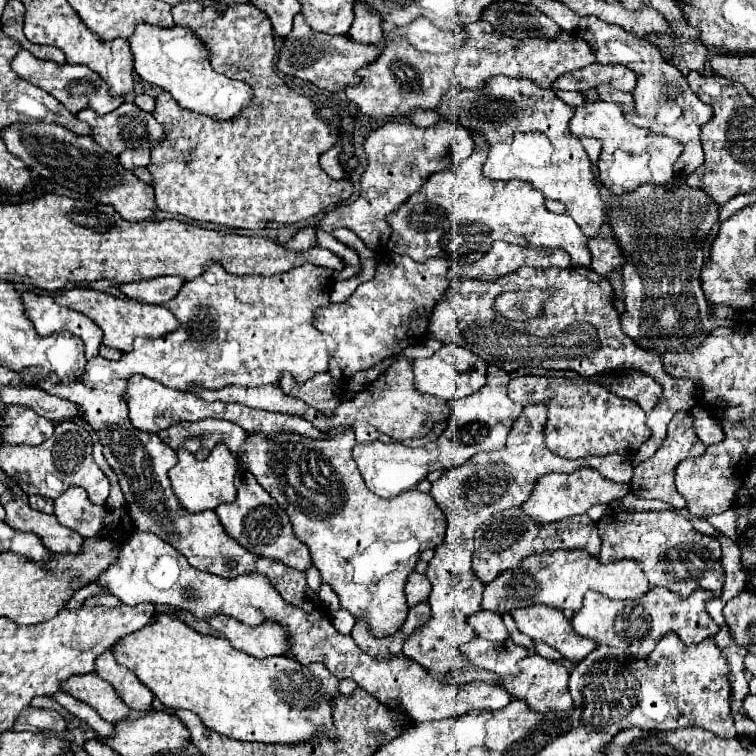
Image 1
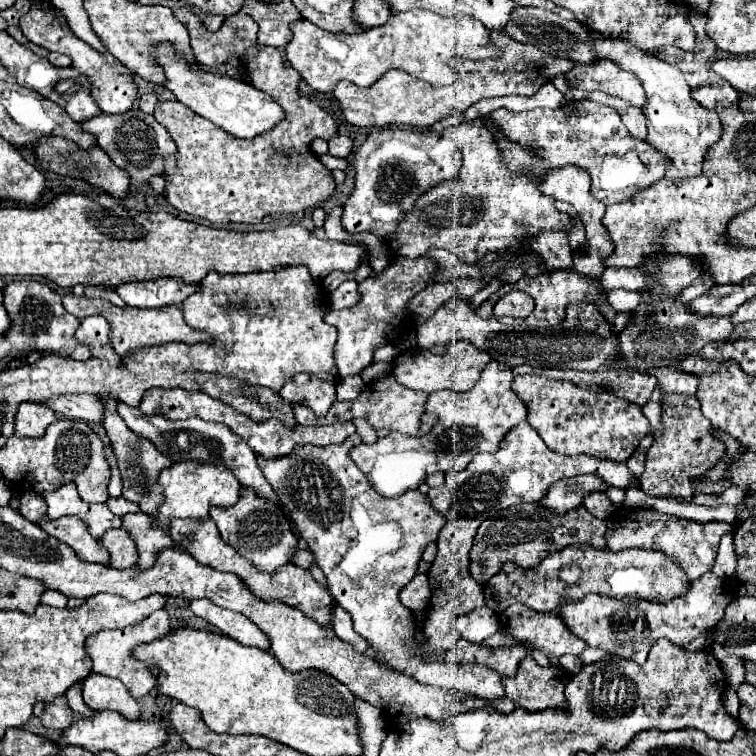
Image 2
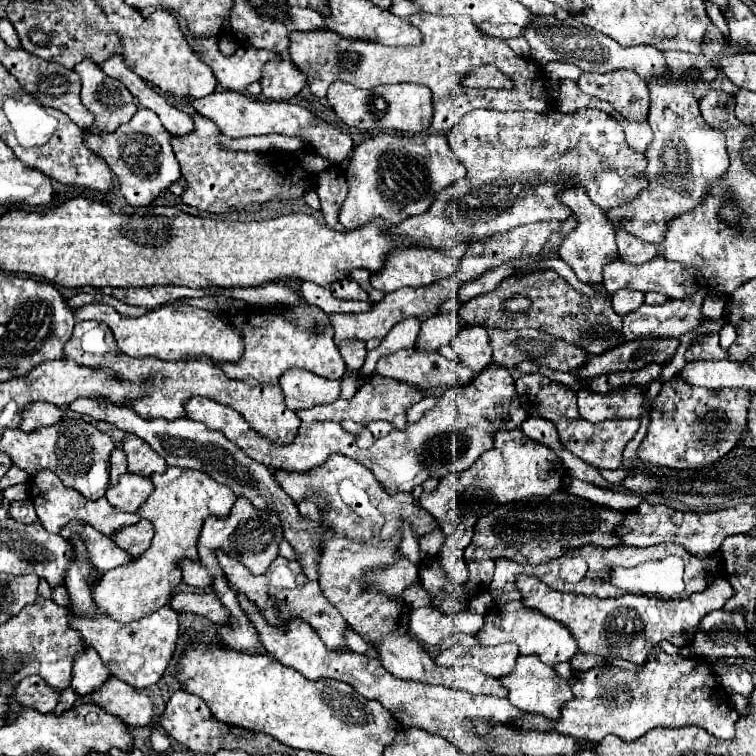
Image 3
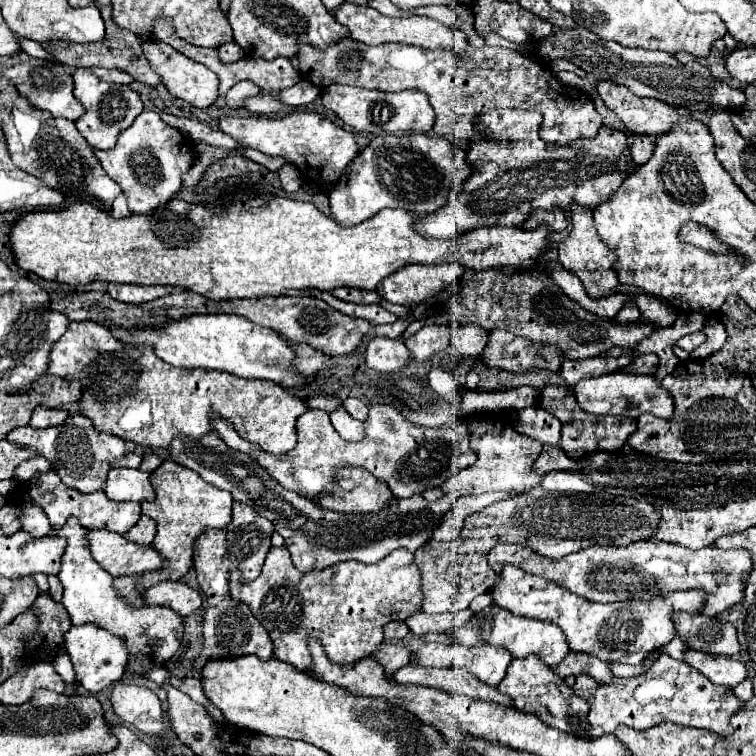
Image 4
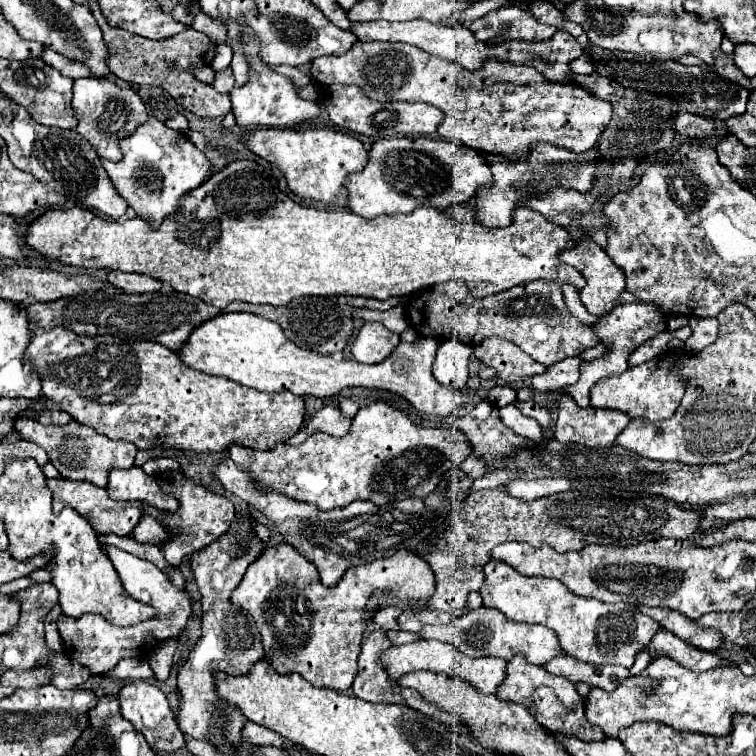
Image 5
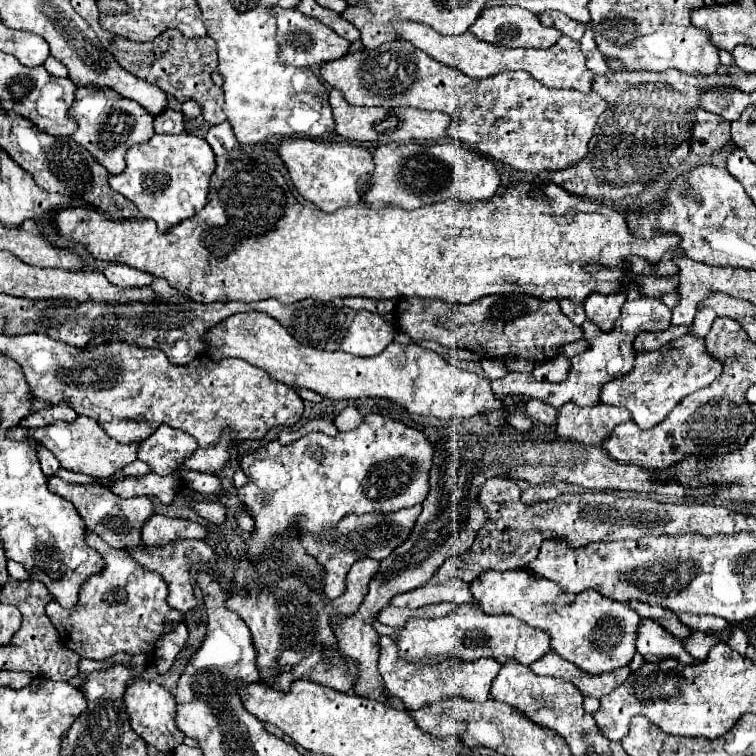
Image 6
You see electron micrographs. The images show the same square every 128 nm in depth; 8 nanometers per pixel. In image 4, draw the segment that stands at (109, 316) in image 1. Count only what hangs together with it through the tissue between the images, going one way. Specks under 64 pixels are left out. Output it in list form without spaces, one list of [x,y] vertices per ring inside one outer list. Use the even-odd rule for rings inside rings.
[[[196,314],[196,316],[184,316],[180,320],[170,320],[162,328],[142,328],[142,330],[132,330],[132,332],[124,330],[124,328],[116,328],[114,324],[106,324],[106,326],[112,330],[116,340],[130,344],[130,346],[150,346],[158,358],[162,358],[164,362],[168,362],[172,366],[222,370],[222,372],[230,372],[230,374],[246,378],[246,380],[256,380],[256,378],[272,380],[284,388],[292,388],[292,386],[300,384],[302,380],[312,380],[312,378],[304,378],[304,376],[296,374],[296,372],[290,372],[290,362],[294,360],[294,352],[286,346],[286,342],[280,338],[278,332],[274,332],[270,328],[260,328],[242,316]]]

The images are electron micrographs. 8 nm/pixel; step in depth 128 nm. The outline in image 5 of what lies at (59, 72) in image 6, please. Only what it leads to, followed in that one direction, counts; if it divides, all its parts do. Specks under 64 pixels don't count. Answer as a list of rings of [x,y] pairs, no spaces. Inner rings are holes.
[[[44,48],[44,52],[42,52],[40,58],[42,58],[48,66],[56,68],[62,76],[68,76],[68,78],[72,78],[72,80],[76,80],[76,78],[92,78],[92,72],[90,72],[86,66],[80,66],[78,62],[68,60],[66,56],[60,56],[60,54],[52,52],[50,48]]]

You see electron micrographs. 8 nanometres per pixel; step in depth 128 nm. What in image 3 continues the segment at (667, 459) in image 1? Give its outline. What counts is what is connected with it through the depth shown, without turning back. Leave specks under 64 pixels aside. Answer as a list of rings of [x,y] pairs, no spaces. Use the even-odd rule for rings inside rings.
[[[680,378],[664,382],[654,400],[648,434],[638,448],[638,458],[646,464],[674,470],[704,468],[740,444],[740,436],[746,428],[746,410],[748,392],[742,388],[724,388],[714,396],[710,390],[688,386]]]

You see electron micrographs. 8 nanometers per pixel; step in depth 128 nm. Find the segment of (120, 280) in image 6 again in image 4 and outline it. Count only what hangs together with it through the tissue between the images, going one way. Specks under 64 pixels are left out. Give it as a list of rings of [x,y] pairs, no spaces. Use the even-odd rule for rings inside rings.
[[[108,284],[108,294],[114,300],[130,302],[130,304],[142,304],[156,300],[160,296],[166,296],[174,292],[172,286],[136,286],[136,284]]]

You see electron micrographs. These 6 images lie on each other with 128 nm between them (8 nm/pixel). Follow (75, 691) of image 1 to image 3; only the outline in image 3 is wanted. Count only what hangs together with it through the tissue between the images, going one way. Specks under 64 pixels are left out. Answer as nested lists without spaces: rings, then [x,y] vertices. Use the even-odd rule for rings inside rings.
[[[108,678],[108,682],[96,688],[90,696],[94,704],[116,714],[128,726],[146,726],[154,716],[150,698],[118,678]]]

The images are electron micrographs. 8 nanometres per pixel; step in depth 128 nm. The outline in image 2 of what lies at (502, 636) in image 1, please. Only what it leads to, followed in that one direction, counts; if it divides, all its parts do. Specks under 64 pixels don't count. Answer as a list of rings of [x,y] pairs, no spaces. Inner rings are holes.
[[[488,606],[476,608],[470,614],[459,616],[454,621],[454,626],[460,632],[461,637],[470,642],[482,642],[500,630],[498,614],[492,612],[492,608]]]

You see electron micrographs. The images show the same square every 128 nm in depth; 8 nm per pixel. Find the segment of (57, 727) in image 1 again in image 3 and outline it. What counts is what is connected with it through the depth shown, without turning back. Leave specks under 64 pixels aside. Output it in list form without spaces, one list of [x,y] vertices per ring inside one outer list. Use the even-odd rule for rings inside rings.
[[[72,688],[62,690],[62,696],[58,698],[58,704],[56,704],[56,708],[54,708],[54,714],[62,716],[64,710],[68,710],[68,708],[74,706],[74,702],[76,702],[76,694],[74,694],[74,690],[72,690]]]

